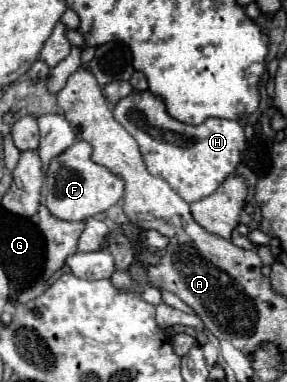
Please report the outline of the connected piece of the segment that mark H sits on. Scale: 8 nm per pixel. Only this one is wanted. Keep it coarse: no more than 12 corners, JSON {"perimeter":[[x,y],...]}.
{"perimeter":[[132,91],[114,119],[148,171],[188,203],[212,195],[248,147],[230,119],[186,125]]}

